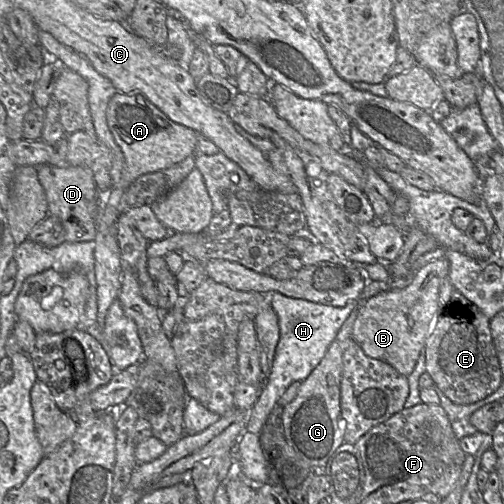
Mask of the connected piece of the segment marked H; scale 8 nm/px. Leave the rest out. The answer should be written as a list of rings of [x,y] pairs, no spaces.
[[[279,292],[269,295],[270,305],[278,317],[279,341],[275,350],[272,370],[264,380],[259,397],[249,411],[249,420],[243,432],[259,435],[269,414],[278,405],[278,399],[294,382],[305,380],[325,356],[338,331],[359,305],[351,300],[343,307],[324,305],[305,299],[285,296]]]

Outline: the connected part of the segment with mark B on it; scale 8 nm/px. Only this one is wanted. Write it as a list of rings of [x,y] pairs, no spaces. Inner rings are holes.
[[[439,257],[420,267],[407,287],[388,288],[363,302],[353,324],[352,338],[365,354],[390,364],[401,375],[408,377],[413,372],[422,349],[425,349],[440,307],[439,288],[449,272],[446,257]]]

